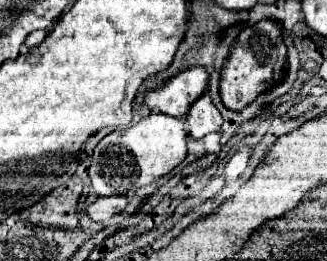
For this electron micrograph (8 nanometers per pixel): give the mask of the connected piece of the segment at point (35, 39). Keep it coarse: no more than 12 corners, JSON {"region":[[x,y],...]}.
{"region":[[49,30],[31,32],[21,46],[21,54],[27,54],[45,40]]}

